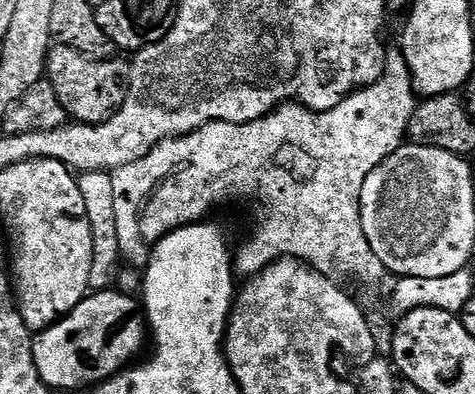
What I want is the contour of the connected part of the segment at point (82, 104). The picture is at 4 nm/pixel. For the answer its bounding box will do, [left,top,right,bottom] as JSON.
[45,45,128,126]

